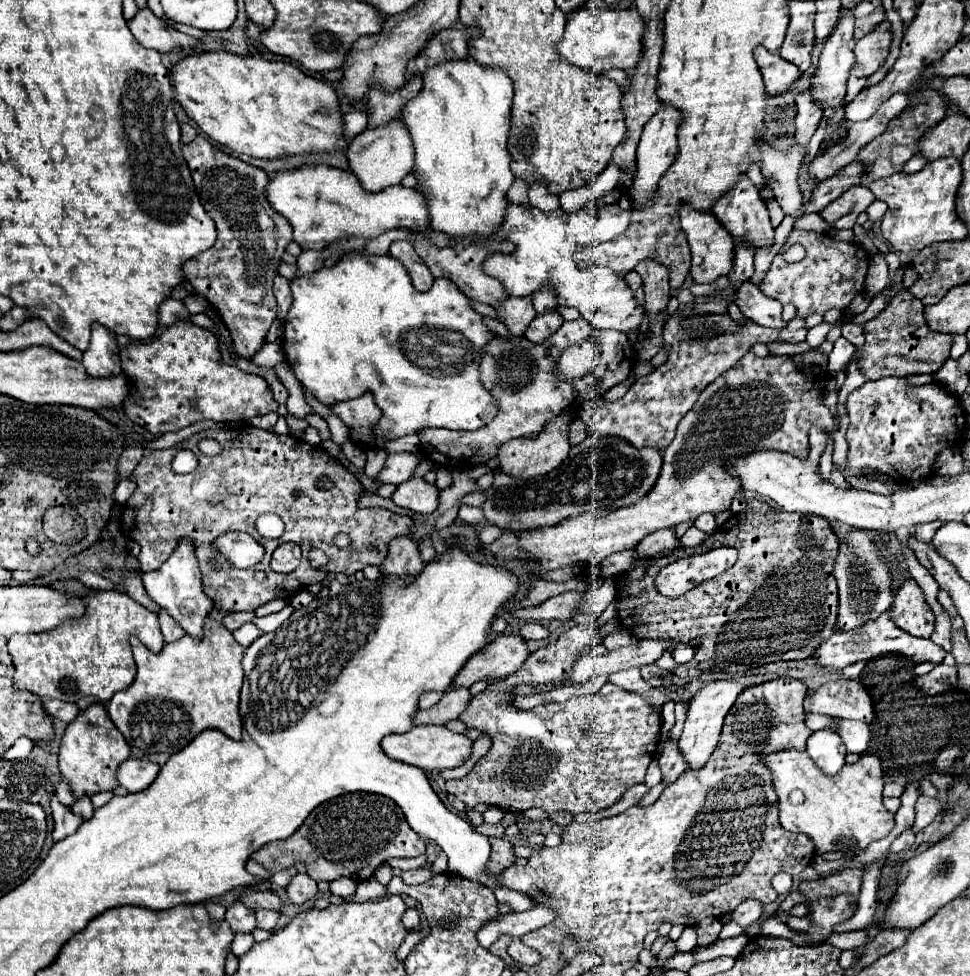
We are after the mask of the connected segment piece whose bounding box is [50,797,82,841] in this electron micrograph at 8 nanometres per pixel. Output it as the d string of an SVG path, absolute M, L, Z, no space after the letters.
M52 797L50 809L52 809L52 817L54 817L54 831L52 831L52 839L54 841L60 841L60 839L76 833L76 829L82 823L80 815L74 815L68 807L64 807L58 801L58 797Z

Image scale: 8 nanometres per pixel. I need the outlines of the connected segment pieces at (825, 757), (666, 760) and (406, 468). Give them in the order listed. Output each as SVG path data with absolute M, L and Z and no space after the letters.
M820 729L812 733L806 743L806 753L826 775L836 775L846 763L846 747L840 735L832 729Z
M664 741L662 747L664 747L664 751L658 757L658 763L660 763L660 769L662 769L662 783L670 785L686 771L686 765L684 765L684 759L682 759L676 743Z
M392 453L386 459L382 471L376 475L376 481L400 485L400 483L410 479L410 475L412 475L412 471L416 469L418 463L420 463L418 453Z

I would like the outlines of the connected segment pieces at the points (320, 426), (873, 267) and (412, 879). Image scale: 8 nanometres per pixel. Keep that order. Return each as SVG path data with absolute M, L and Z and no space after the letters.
M310 414L305 419L309 423L310 426L316 428L321 436L322 441L330 440L331 439L331 433L329 432L328 425L322 417L317 417L318 414Z
M874 255L872 263L868 267L868 279L866 279L866 291L870 295L878 295L888 281L888 265L882 255Z
M426 867L403 871L401 874L401 878L407 885L426 883L430 877L432 877L432 869L426 869Z

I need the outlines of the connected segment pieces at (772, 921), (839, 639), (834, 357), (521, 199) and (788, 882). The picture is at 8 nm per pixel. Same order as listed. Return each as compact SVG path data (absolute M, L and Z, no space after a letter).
M776 917L766 919L766 921L762 923L762 931L760 931L760 933L766 935L766 937L784 937L784 939L794 941L796 945L802 945L802 943L804 943L804 937L800 937L800 933L796 935L796 931L790 931L782 921L778 923Z
M888 611L882 613L876 621L868 621L866 625L854 629L854 631L836 631L828 641L824 641L816 653L814 653L814 659L816 659L816 665L818 667L824 667L828 671L840 671L856 661L870 661L870 659L876 659L876 657L882 657L882 655L904 655L908 657L912 663L936 663L940 665L944 661L944 649L934 645L930 639L916 639L904 631L900 631L896 627L896 623L888 617Z
M838 339L838 341L834 343L832 353L828 355L828 359L830 359L828 369L830 369L830 371L842 369L842 367L848 363L848 359L852 359L852 353L854 353L854 351L856 351L856 347L852 347L846 339Z
M516 179L508 191L508 199L514 203L514 205L528 205L528 189L526 189L526 183Z
M778 873L778 875L774 877L772 885L774 885L774 889L776 889L780 895L786 895L786 893L790 891L790 887L792 887L792 877L790 877L788 873Z

